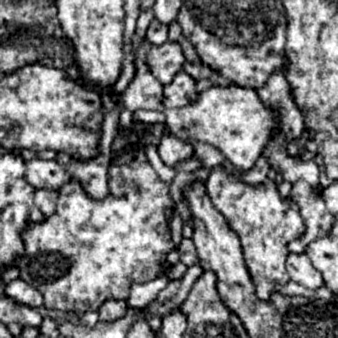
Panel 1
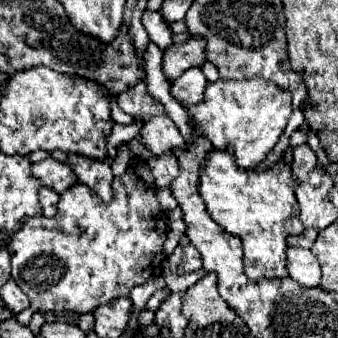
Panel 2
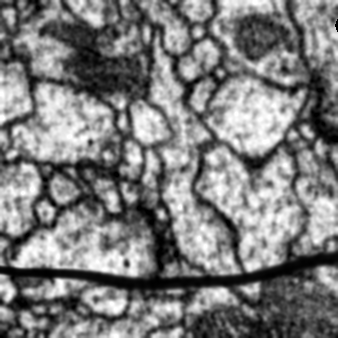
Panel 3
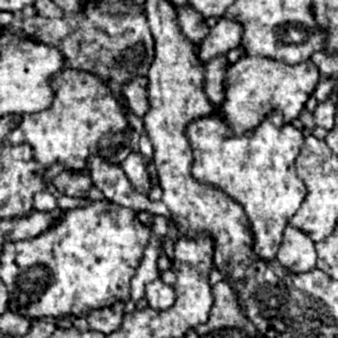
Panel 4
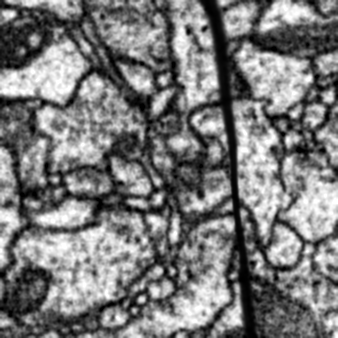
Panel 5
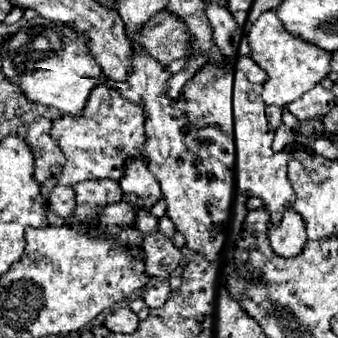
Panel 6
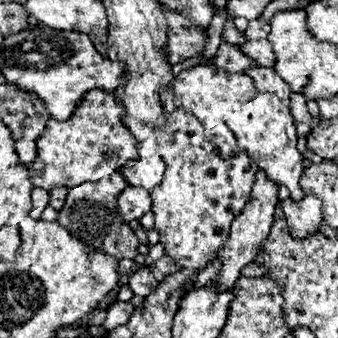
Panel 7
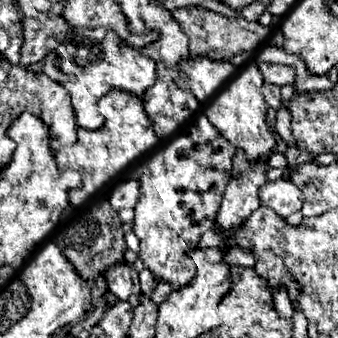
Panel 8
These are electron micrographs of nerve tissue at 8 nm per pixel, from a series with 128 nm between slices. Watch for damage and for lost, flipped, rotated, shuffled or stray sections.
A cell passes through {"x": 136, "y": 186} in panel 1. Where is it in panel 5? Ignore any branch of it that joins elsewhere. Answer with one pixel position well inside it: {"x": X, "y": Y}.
{"x": 57, "y": 276}

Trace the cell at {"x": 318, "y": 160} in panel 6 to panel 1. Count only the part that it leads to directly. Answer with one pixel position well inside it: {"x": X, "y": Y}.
{"x": 318, "y": 221}

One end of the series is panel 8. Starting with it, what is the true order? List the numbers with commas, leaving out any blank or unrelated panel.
8, 7, 6, 5, 4, 3, 2, 1

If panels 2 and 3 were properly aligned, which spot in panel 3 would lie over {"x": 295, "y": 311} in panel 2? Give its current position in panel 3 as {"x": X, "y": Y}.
{"x": 295, "y": 296}

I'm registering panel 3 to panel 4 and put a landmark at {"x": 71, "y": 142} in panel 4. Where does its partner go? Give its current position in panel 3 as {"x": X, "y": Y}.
{"x": 71, "y": 152}

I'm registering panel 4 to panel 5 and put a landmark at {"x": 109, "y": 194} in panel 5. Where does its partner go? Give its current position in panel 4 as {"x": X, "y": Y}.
{"x": 96, "y": 196}

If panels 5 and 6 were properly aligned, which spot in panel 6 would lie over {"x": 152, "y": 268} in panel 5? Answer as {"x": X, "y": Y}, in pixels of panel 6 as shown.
{"x": 160, "y": 276}

